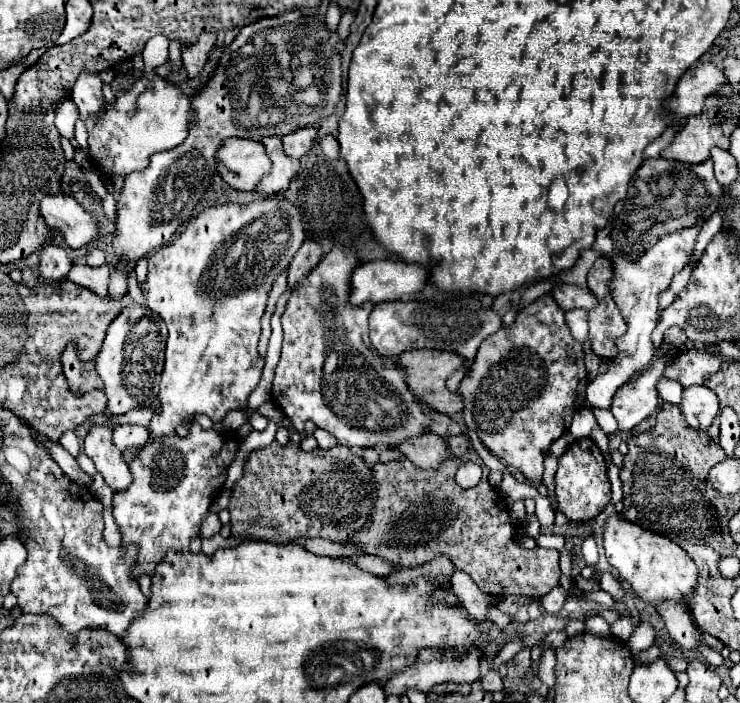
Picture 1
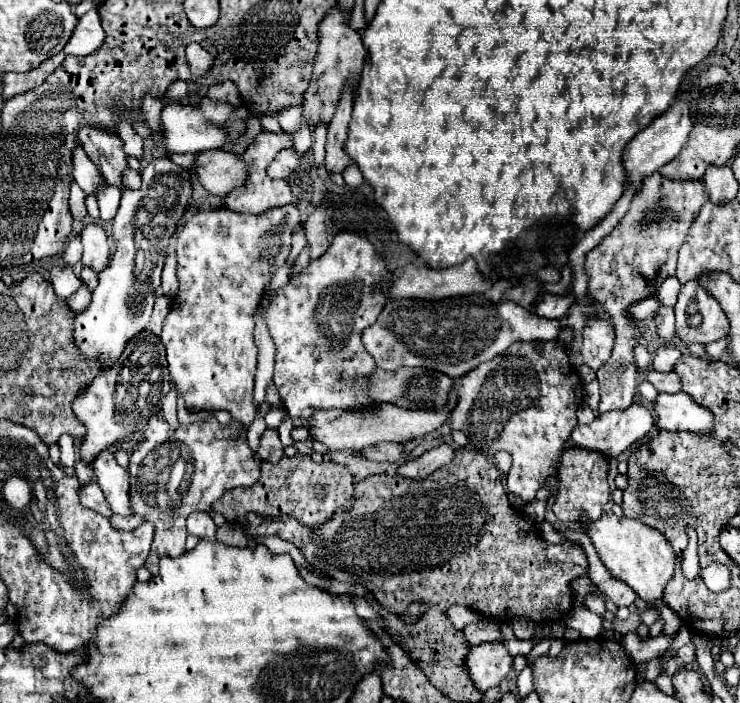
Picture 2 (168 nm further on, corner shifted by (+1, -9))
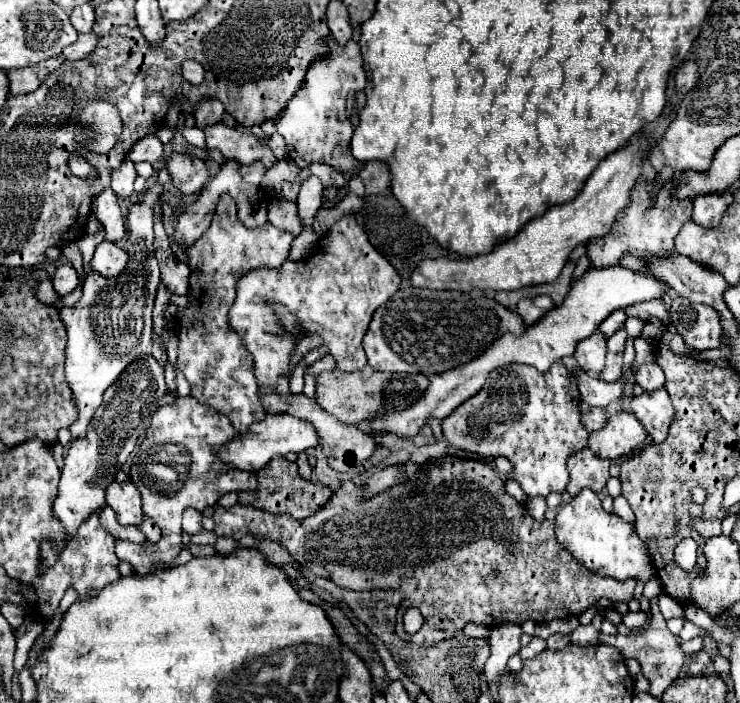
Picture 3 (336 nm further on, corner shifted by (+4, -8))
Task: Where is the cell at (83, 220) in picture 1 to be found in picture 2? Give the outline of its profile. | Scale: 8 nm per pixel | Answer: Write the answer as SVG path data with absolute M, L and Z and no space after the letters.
M87 223L81 231L81 243L83 243L83 257L81 263L91 267L93 271L103 271L109 261L109 245L107 235L101 225Z

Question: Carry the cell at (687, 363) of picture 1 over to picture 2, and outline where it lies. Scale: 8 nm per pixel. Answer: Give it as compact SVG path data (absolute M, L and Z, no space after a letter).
M649 371L647 373L647 379L655 385L657 391L663 391L663 393L679 393L681 391L681 383L679 383L679 377L675 371L671 373L657 373L657 371Z

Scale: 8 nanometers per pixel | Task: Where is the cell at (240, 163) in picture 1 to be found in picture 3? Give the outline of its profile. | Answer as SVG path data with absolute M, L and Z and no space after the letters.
M172 152L164 164L172 178L172 184L182 194L198 194L208 182L208 166L198 156Z

